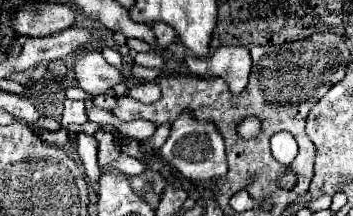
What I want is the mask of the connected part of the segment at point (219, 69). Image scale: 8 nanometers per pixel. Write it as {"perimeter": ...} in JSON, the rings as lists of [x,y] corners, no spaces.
{"perimeter":[[[220,46],[210,58],[186,58],[192,74],[200,78],[222,78],[226,80],[230,92],[238,94],[246,88],[252,58],[244,46]]]}

